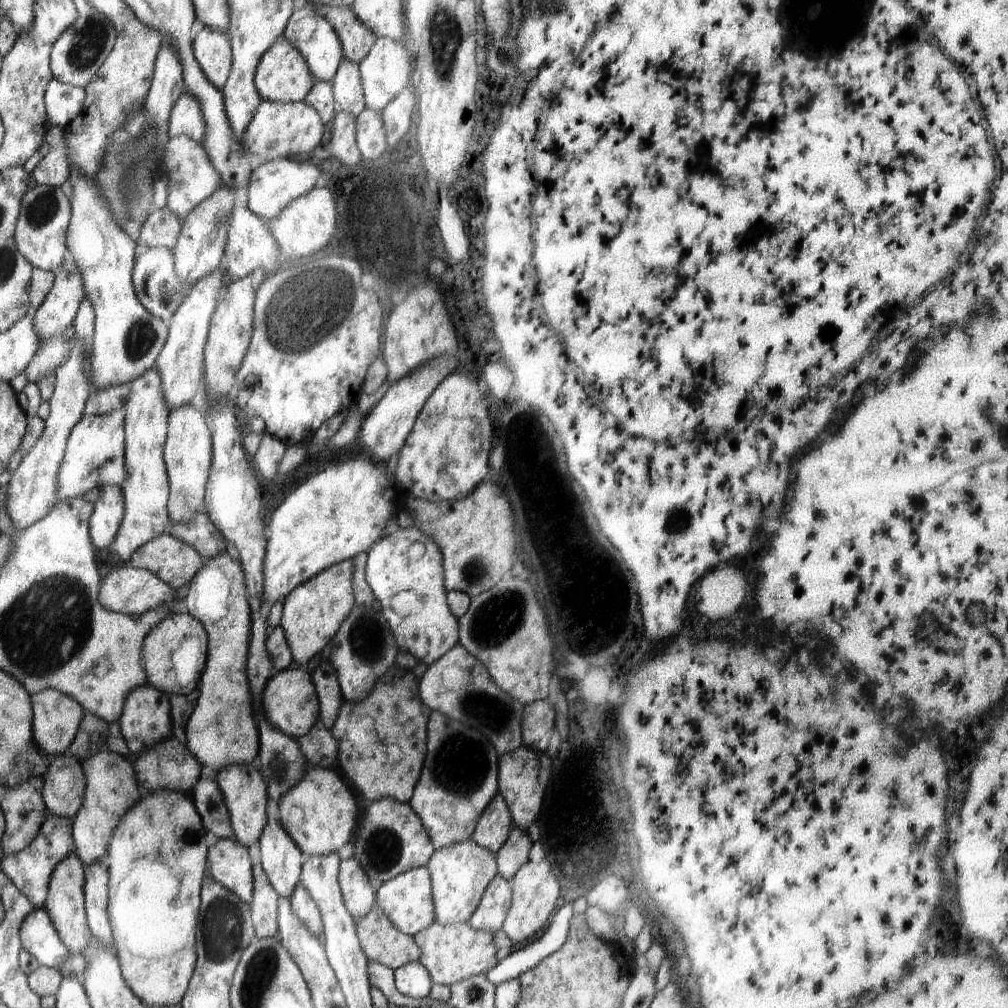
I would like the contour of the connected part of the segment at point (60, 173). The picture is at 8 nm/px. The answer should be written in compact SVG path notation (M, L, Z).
M52 125L48 131L47 153L31 172L38 185L60 187L70 177L71 166L65 147L66 129Z

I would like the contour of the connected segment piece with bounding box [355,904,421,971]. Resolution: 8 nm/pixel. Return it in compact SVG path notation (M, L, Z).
M376 904L364 918L356 920L355 929L359 945L370 962L395 971L420 958L421 950L414 937L398 930Z

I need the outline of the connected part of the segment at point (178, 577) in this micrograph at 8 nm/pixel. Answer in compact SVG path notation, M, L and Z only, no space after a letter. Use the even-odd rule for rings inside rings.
M160 534L136 549L129 563L152 571L176 592L183 592L202 568L203 562L200 553L190 543L171 534Z

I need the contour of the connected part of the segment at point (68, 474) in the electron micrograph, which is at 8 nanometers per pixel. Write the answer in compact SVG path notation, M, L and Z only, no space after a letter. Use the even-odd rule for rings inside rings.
M123 408L118 412L93 417L84 414L79 424L75 426L74 432L68 437L66 446L66 456L59 468L57 478L57 502L68 501L73 498L84 498L86 492L94 490L94 488L118 488L122 490L128 480L130 480L130 472L128 472L128 462L126 461L126 432L123 430L124 424Z

